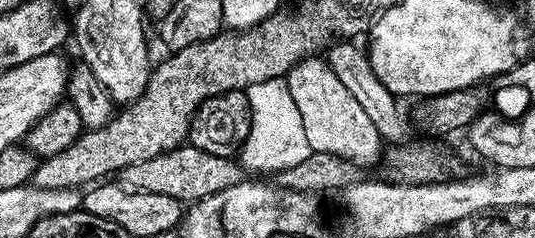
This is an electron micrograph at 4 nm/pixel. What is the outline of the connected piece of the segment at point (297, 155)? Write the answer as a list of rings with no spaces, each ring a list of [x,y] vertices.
[[[283,79],[262,81],[249,86],[245,94],[251,108],[251,130],[238,152],[243,166],[252,172],[280,172],[301,167],[312,149],[287,83]]]

